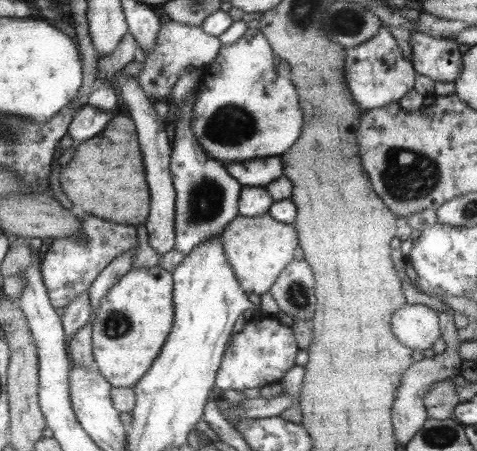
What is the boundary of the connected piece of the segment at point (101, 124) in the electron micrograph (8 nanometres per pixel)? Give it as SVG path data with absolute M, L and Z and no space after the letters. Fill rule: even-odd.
M86 104L74 115L73 121L69 123L69 135L73 141L83 142L92 139L101 133L109 121L119 112L118 107L111 110L103 110L93 105Z

